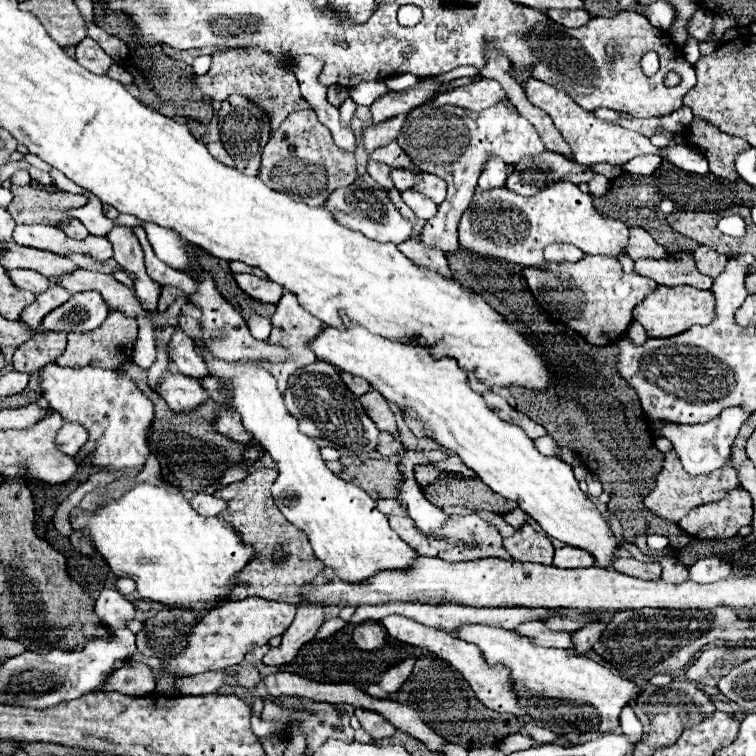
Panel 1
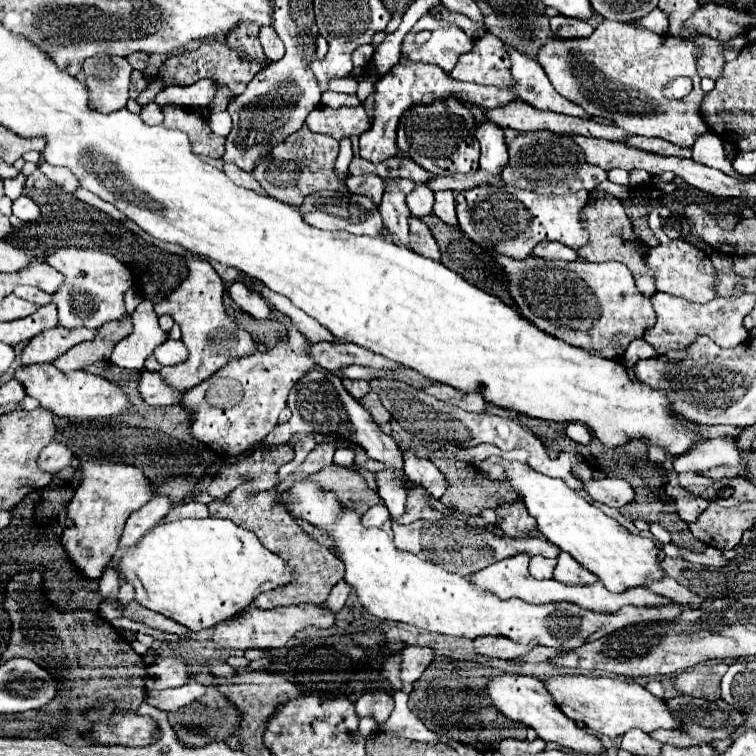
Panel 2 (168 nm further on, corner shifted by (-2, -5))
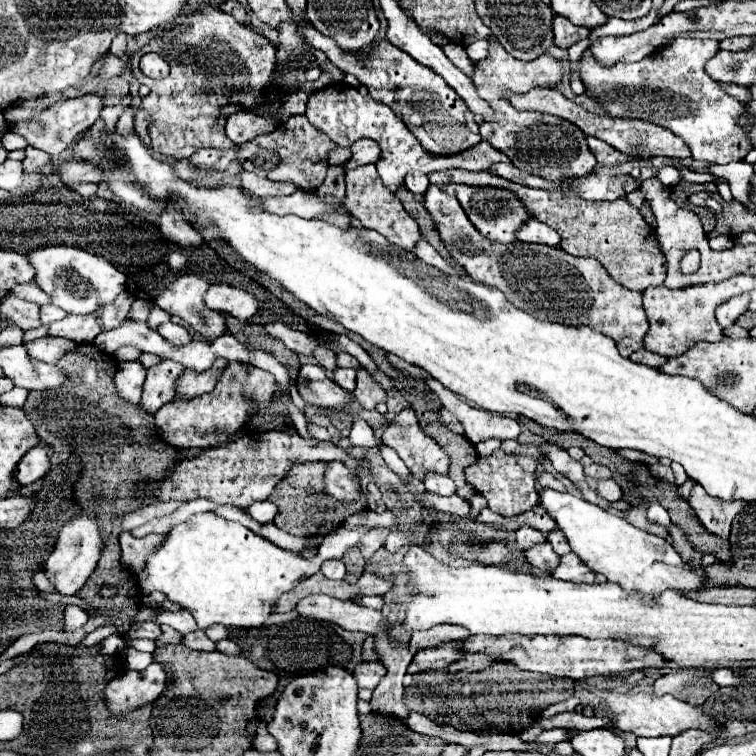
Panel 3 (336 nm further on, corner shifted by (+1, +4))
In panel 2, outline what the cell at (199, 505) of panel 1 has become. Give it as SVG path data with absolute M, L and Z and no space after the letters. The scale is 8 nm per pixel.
M198 501L180 503L174 509L170 509L162 521L174 521L174 519L184 519L184 517L194 517L194 519L208 517L208 507L204 503L198 503Z

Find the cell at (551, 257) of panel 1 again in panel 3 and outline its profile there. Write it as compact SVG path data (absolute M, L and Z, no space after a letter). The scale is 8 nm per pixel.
M531 218L527 220L521 230L517 232L517 238L521 242L535 242L535 244L547 244L547 246L557 246L559 248L559 242L561 242L561 236L549 228L547 224Z

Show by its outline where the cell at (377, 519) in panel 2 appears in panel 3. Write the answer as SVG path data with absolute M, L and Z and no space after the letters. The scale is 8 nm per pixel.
M201 512L187 522L171 526L165 540L145 560L145 578L137 580L143 594L155 590L163 592L167 600L177 602L191 612L199 628L223 624L227 628L257 628L261 626L275 600L291 590L299 580L315 574L329 558L343 558L343 554L359 544L369 528L337 528L321 542L317 556L305 560L295 552L271 544L239 522L229 522L215 512Z

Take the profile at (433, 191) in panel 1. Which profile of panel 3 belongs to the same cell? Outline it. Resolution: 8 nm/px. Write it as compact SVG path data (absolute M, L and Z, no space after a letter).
M439 184L429 186L425 194L425 208L431 214L445 248L467 270L467 274L481 284L501 288L515 308L545 322L567 324L573 328L589 326L613 338L625 358L643 348L649 320L641 304L641 294L617 284L605 268L601 268L597 258L577 258L561 248L519 240L515 244L491 242L473 228L457 198L447 194Z

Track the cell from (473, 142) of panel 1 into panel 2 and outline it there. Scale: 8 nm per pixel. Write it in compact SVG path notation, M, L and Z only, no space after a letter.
M446 97L430 105L414 105L402 113L398 123L398 149L430 173L472 173L478 169L480 157L480 143L476 141L476 137L472 137L472 133L474 121L468 113L468 107L454 97Z

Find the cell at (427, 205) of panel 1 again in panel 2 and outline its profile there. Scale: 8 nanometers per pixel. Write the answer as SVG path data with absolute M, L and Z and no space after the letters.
M416 185L416 189L408 195L408 207L414 217L430 215L434 207L434 191L430 187Z

